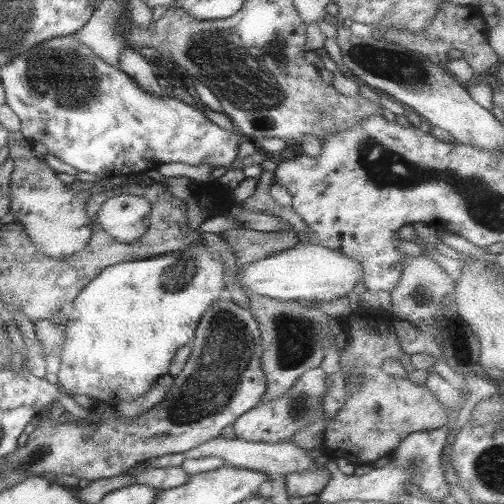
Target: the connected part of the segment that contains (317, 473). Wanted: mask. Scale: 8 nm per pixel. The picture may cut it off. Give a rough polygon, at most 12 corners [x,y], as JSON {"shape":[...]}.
{"shape":[[322,467],[286,474],[291,497],[317,495],[329,481]]}

